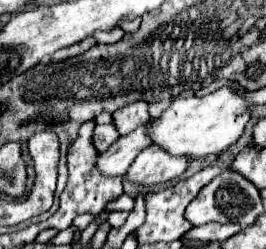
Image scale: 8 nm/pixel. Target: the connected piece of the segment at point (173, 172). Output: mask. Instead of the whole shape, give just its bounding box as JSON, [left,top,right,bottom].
[127,145,191,187]

